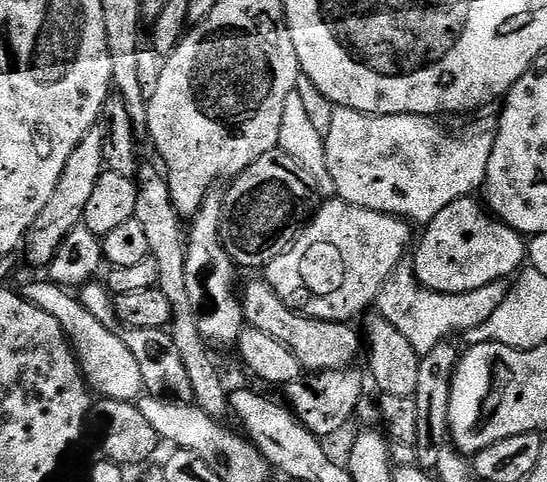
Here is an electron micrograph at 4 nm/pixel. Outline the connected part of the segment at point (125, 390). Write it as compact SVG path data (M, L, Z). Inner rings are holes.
M43 281L44 283L28 283L22 287L22 294L34 305L46 309L58 325L68 335L68 342L76 353L76 360L80 362L80 369L84 373L85 380L97 396L106 399L117 399L122 405L128 405L131 401L139 400L144 391L142 381L142 369L138 369L138 361L134 361L134 353L126 349L126 345L120 340L119 334L113 328L102 325L90 309L81 305L75 294L69 293L57 283Z

